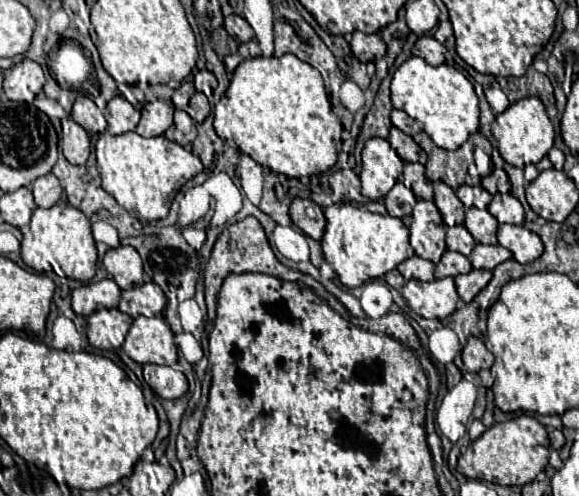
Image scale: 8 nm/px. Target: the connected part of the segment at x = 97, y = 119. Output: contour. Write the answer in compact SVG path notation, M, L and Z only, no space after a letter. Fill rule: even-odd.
M82 95L74 101L72 107L72 119L82 125L88 133L104 133L106 131L106 119L102 115L102 111L96 107L96 103Z

